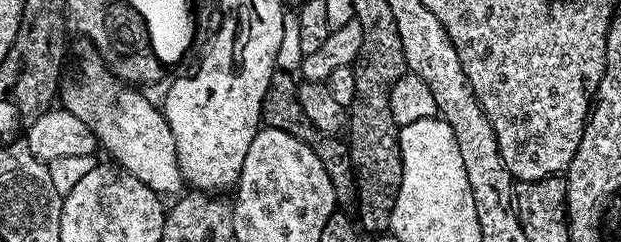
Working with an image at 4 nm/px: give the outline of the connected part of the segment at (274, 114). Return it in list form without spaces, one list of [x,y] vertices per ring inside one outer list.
[[[276,68],[269,80],[269,88],[265,88],[265,96],[261,100],[259,117],[264,127],[277,128],[281,132],[289,132],[289,136],[302,138],[308,146],[313,147],[316,156],[318,156],[325,168],[325,172],[329,172],[329,180],[333,184],[335,201],[340,207],[350,208],[349,206],[354,207],[358,203],[359,193],[357,192],[355,176],[351,169],[351,156],[348,143],[330,134],[317,132],[317,128],[313,128],[308,124],[301,112],[296,79],[291,79],[283,71],[283,68]]]

